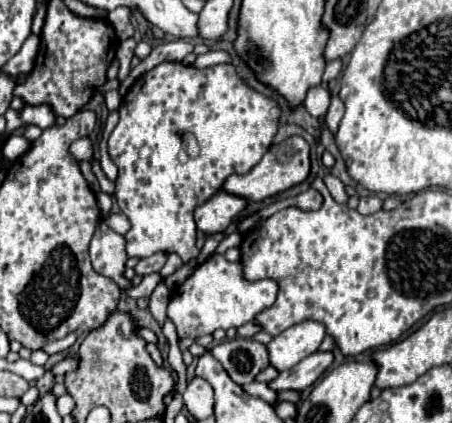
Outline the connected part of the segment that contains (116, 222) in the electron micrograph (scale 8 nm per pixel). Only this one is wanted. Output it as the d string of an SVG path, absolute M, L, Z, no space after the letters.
M110 213L110 215L104 219L104 223L108 223L108 227L110 227L112 231L120 233L120 235L126 235L128 229L130 229L130 221L128 221L128 217L126 217L124 213Z

